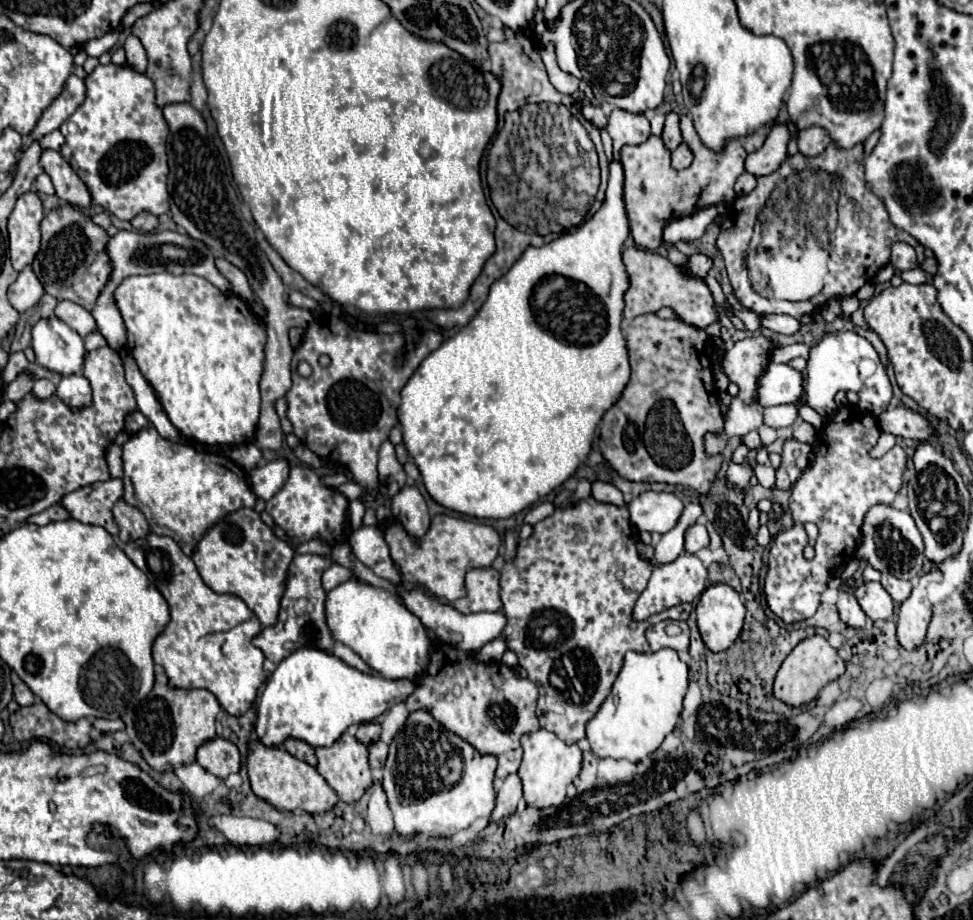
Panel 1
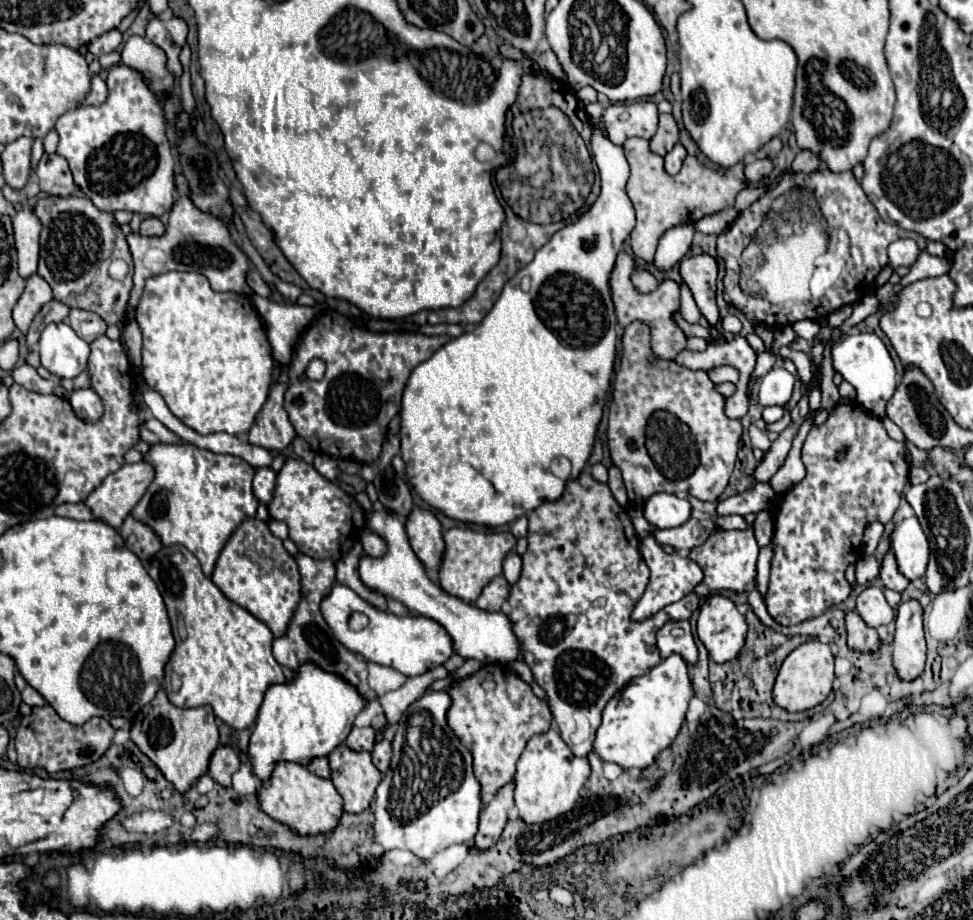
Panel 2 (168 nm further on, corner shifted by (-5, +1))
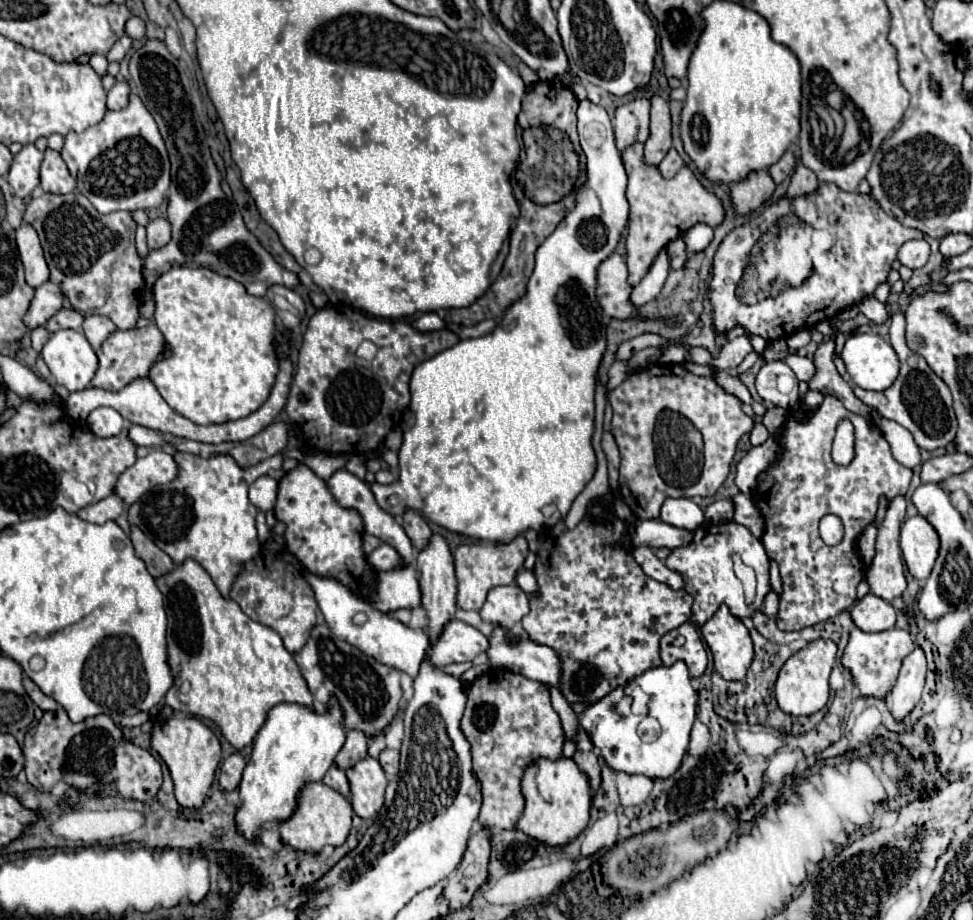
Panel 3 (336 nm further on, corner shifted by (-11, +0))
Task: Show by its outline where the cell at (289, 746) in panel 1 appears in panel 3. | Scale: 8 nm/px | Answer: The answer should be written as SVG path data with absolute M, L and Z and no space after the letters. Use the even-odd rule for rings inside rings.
M331 765L331 767L329 767L329 771L327 771L325 777L323 777L323 783L329 785L331 789L339 791L347 801L351 801L351 795L349 795L349 781L347 781L347 777L345 777L345 771L339 769L337 765Z

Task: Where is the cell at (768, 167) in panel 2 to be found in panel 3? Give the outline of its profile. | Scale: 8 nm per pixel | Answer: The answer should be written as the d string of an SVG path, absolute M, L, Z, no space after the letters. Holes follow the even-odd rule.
M767 171L751 173L745 181L733 183L729 187L731 205L737 215L749 215L751 211L759 209L765 201L771 199L775 191L775 183Z

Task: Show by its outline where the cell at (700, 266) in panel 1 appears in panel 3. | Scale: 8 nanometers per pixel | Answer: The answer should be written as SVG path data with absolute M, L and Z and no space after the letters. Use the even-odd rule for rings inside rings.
M681 237L671 241L667 245L667 255L669 255L669 265L671 269L681 269L685 267L685 243Z

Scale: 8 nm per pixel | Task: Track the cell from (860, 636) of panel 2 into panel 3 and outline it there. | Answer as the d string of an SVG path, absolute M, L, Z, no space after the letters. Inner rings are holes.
M853 629L849 643L843 651L841 665L851 673L853 687L859 691L861 697L875 697L875 699L887 699L891 687L895 685L899 667L903 663L903 657L907 657L915 649L915 643L911 639L911 633L905 629L887 629L881 633L865 633L861 629Z

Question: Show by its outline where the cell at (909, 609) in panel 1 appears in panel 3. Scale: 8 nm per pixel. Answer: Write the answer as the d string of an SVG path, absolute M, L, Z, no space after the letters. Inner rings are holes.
M915 647L915 651L903 659L897 683L887 699L887 709L891 711L895 721L903 721L919 703L925 685L925 673L927 673L925 655L919 647Z

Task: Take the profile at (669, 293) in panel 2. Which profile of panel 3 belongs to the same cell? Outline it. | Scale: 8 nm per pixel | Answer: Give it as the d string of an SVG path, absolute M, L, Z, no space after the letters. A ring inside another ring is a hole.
M611 253L597 269L595 297L607 317L629 319L635 317L635 307L629 301L631 285L627 283L625 257Z

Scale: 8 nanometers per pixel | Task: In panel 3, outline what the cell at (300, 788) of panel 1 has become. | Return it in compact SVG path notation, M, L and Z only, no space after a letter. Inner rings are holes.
M309 783L299 795L299 807L295 815L289 821L283 821L279 825L279 833L283 843L291 845L293 849L299 849L305 853L317 853L327 845L339 847L345 843L351 831L351 817L353 817L353 809L341 793L333 791L323 783Z

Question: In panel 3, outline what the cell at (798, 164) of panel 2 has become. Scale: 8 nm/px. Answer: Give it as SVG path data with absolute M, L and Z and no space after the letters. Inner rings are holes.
M797 165L795 175L791 177L791 183L789 183L789 189L787 189L787 197L795 199L795 197L801 197L801 195L809 195L817 187L819 187L819 181L817 181L815 173L811 169L803 167L803 165Z

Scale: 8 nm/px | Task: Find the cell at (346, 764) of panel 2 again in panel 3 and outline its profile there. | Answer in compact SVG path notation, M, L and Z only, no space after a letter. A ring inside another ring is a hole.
M365 757L347 769L347 779L351 783L353 811L361 819L373 819L385 801L387 777L377 759Z

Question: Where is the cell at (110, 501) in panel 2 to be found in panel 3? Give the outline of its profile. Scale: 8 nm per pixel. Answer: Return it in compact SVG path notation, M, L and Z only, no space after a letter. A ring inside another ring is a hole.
M149 449L145 457L139 457L117 481L115 493L125 501L125 505L135 503L155 485L171 483L179 475L179 465L175 465L173 455L157 449Z

